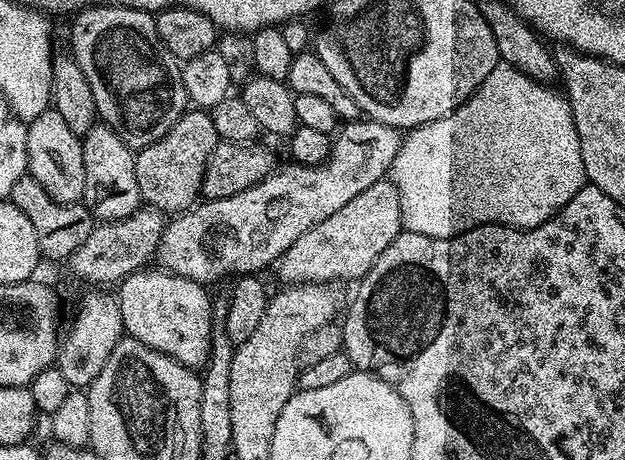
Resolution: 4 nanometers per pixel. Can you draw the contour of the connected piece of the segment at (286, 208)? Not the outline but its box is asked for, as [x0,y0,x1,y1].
[154,117,401,285]

